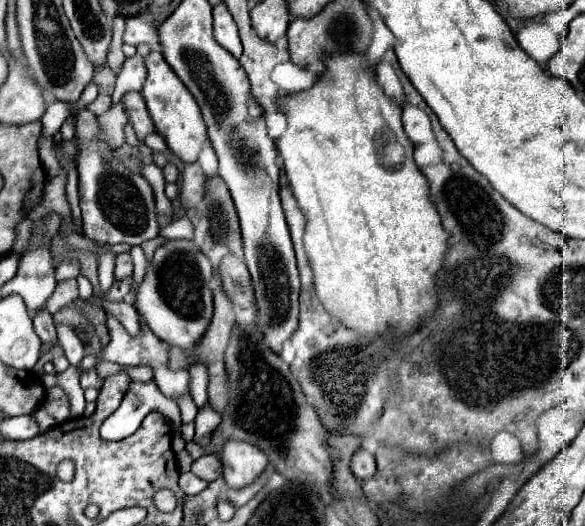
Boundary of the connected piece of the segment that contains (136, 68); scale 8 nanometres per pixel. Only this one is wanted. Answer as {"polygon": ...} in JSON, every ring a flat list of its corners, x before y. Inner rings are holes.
{"polygon":[[139,44,135,56,127,58,117,76,115,90,111,96,112,104,117,104,127,91,140,91,147,76,145,56,149,54,147,44]]}

